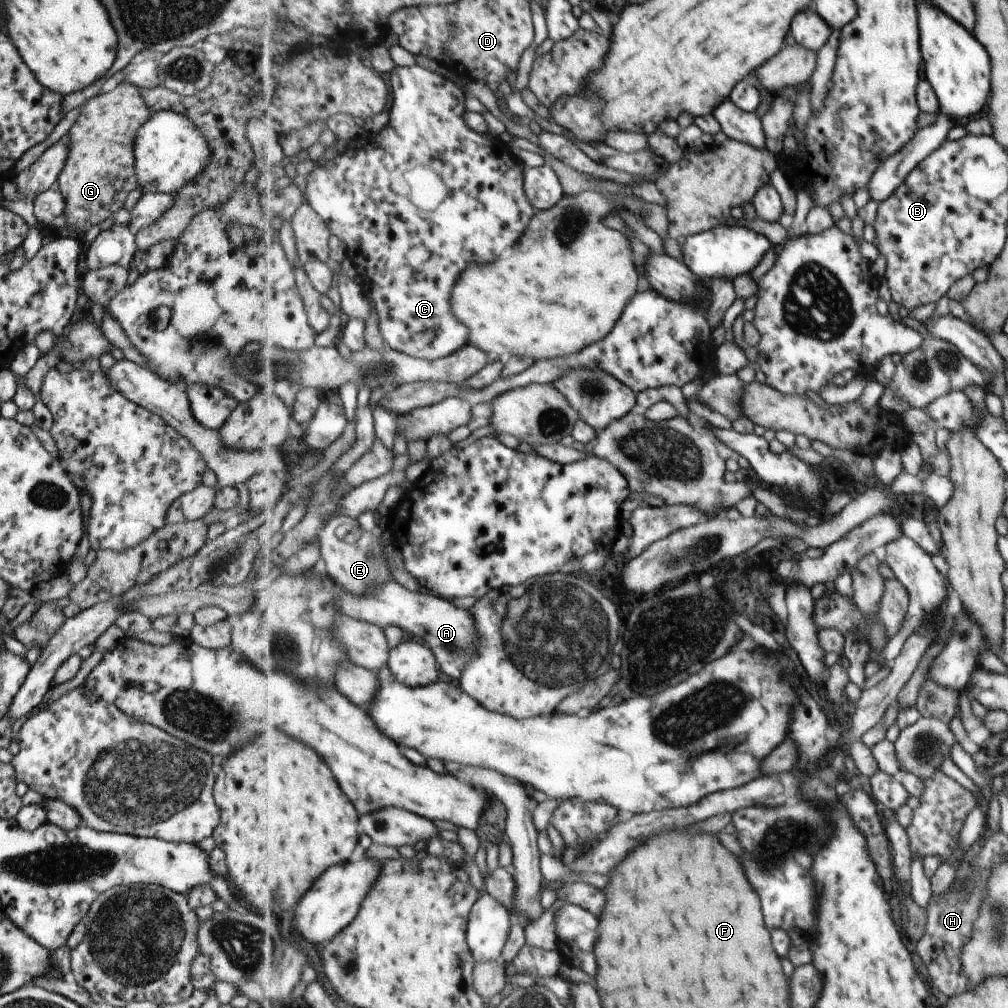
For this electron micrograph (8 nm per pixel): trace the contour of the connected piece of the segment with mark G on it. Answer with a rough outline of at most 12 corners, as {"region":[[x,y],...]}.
{"region":[[121,81],[87,99],[55,183],[79,230],[137,188],[132,146],[151,116]]}

